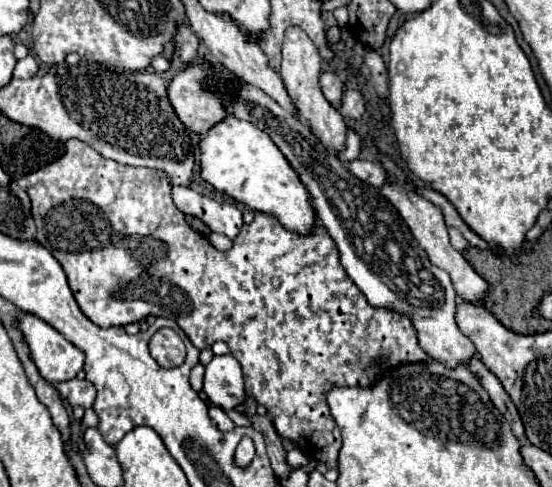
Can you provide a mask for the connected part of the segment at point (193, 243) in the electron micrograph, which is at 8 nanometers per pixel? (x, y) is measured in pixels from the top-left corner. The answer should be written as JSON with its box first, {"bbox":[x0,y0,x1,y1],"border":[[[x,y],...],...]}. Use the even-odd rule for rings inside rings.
{"bbox":[18,139,428,469],"border":[[[68,139],[64,143],[64,147],[66,147],[66,153],[58,161],[42,167],[42,169],[38,169],[38,171],[34,171],[30,175],[24,175],[22,179],[18,179],[18,185],[28,193],[30,201],[32,201],[32,217],[34,217],[36,227],[38,227],[38,237],[36,239],[46,249],[48,249],[48,243],[50,243],[50,251],[58,259],[62,269],[66,271],[70,289],[72,289],[72,293],[74,293],[82,313],[92,323],[96,323],[100,327],[126,325],[126,323],[142,321],[148,315],[168,317],[168,319],[174,319],[182,327],[182,331],[188,335],[188,339],[198,349],[208,349],[212,343],[224,341],[230,347],[232,355],[242,365],[246,393],[254,395],[254,399],[268,409],[268,415],[272,419],[278,435],[294,441],[300,447],[300,451],[304,455],[308,455],[310,459],[322,461],[328,469],[336,469],[338,467],[338,451],[342,447],[342,439],[340,439],[340,429],[338,429],[336,421],[330,415],[326,393],[330,389],[334,389],[334,387],[364,387],[364,389],[370,389],[374,383],[380,381],[380,377],[388,369],[400,367],[404,363],[422,363],[422,361],[426,361],[428,355],[418,345],[418,335],[416,335],[416,329],[414,329],[410,317],[406,317],[402,313],[396,313],[396,311],[390,311],[390,309],[376,309],[376,307],[372,307],[368,303],[368,299],[362,295],[362,291],[356,287],[356,283],[346,275],[346,269],[340,263],[340,255],[338,255],[336,243],[332,241],[332,237],[328,235],[328,231],[322,225],[318,225],[318,229],[312,235],[304,237],[304,235],[286,231],[272,215],[258,213],[256,219],[250,225],[242,227],[242,231],[234,239],[234,247],[230,251],[218,251],[218,249],[214,249],[210,245],[208,239],[204,239],[198,231],[194,231],[184,221],[184,215],[172,203],[172,197],[170,197],[172,185],[170,185],[170,177],[166,173],[162,173],[158,169],[148,169],[148,167],[120,165],[120,163],[116,163],[112,159],[102,157],[98,151],[94,151],[88,143],[84,143],[80,139]],[[132,235],[134,237],[152,237],[160,245],[124,245],[124,239],[130,243]]]}

